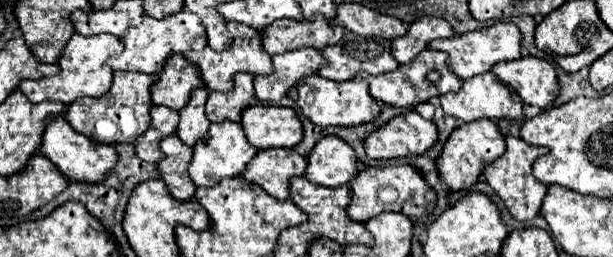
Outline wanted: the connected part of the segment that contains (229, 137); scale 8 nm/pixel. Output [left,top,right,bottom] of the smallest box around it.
[189,120,259,186]

